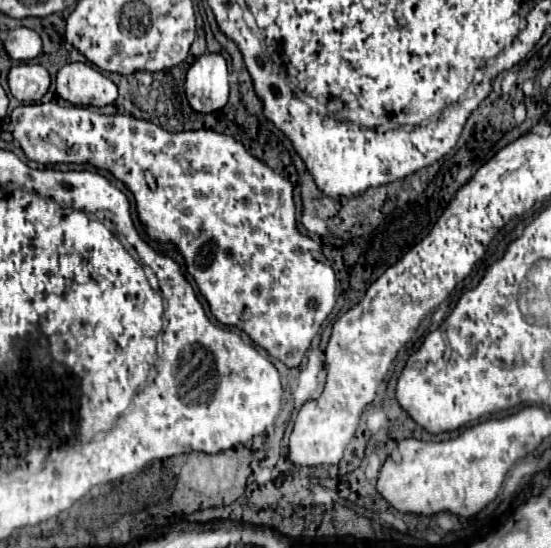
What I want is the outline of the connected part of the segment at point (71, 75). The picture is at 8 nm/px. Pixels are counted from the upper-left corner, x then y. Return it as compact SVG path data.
M65 64L57 72L57 94L73 106L107 106L117 98L117 86L91 64Z

